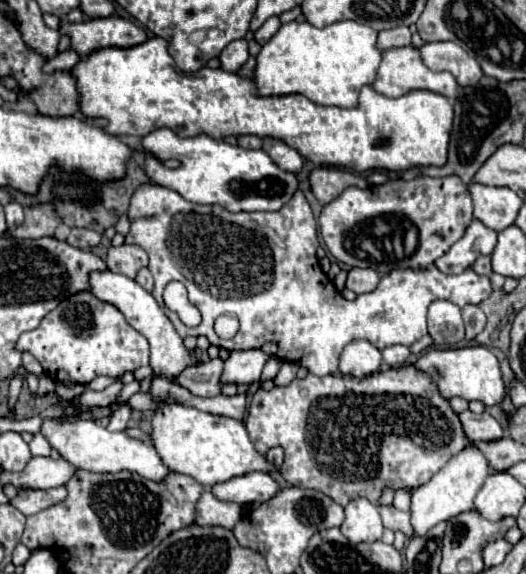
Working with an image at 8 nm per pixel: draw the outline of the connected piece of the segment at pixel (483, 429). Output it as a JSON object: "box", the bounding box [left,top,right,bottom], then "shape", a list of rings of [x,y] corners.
{"box":[458,409,506,441],"shape":[[[466,409],[466,411],[458,413],[458,419],[464,425],[466,437],[470,441],[492,441],[492,439],[500,439],[500,437],[506,435],[506,431],[500,425],[500,421],[496,421],[488,413],[476,415],[476,413]]]}

